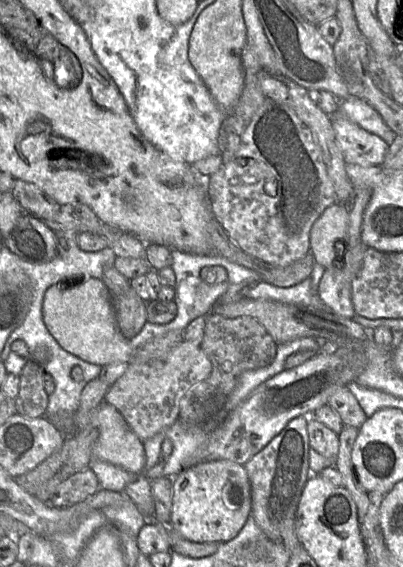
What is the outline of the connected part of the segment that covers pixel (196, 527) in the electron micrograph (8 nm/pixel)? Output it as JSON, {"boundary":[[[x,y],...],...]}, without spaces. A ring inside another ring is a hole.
{"boundary":[[[228,460],[205,461],[182,470],[172,480],[171,524],[195,543],[233,540],[246,524],[252,508],[251,484],[244,466]]]}

